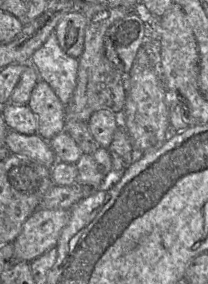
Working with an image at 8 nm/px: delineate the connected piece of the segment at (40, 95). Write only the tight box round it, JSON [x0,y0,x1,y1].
[27,81,66,141]

